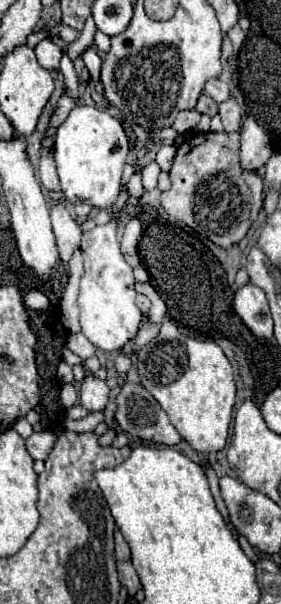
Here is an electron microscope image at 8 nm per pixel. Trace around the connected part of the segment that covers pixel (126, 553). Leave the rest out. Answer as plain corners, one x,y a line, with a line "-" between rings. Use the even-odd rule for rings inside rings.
116,531
114,537
116,537
116,559
118,561
130,561
130,547
128,547
126,539
122,537
120,531

